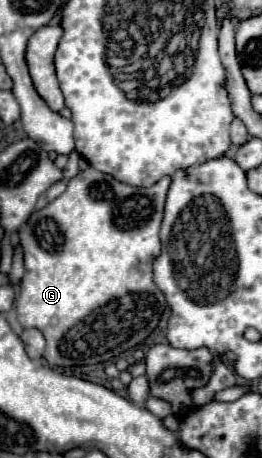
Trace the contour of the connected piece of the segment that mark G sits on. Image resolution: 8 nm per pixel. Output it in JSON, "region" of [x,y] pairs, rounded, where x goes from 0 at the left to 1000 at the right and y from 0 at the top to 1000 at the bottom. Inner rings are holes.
{"region":[[[336,367],[336,384],[321,376],[305,376],[298,384],[267,389],[252,419],[237,428],[221,428],[214,437],[198,437],[176,454],[130,463],[107,476],[107,485],[84,493],[84,502],[76,502],[76,533],[92,537],[99,598],[92,598],[84,616],[76,616],[76,638],[69,638],[69,651],[61,651],[61,690],[69,690],[69,703],[92,716],[145,716],[168,729],[168,738],[176,738],[168,782],[176,782],[176,790],[191,799],[374,795],[374,790],[405,790],[405,786],[450,782],[466,769],[527,755],[603,712],[603,699],[611,699],[611,690],[618,690],[618,681],[634,672],[634,655],[626,655],[626,642],[588,624],[580,581],[565,581],[565,576],[580,576],[603,563],[603,555],[611,555],[603,507],[611,507],[611,489],[618,489],[626,437],[634,437],[649,397],[656,397],[649,384],[634,384],[611,397],[595,397],[588,406],[573,406],[573,410],[527,410],[527,406],[496,406],[496,402],[450,397],[443,389],[427,389],[427,384],[397,380],[397,376],[374,376],[359,367]]]}

